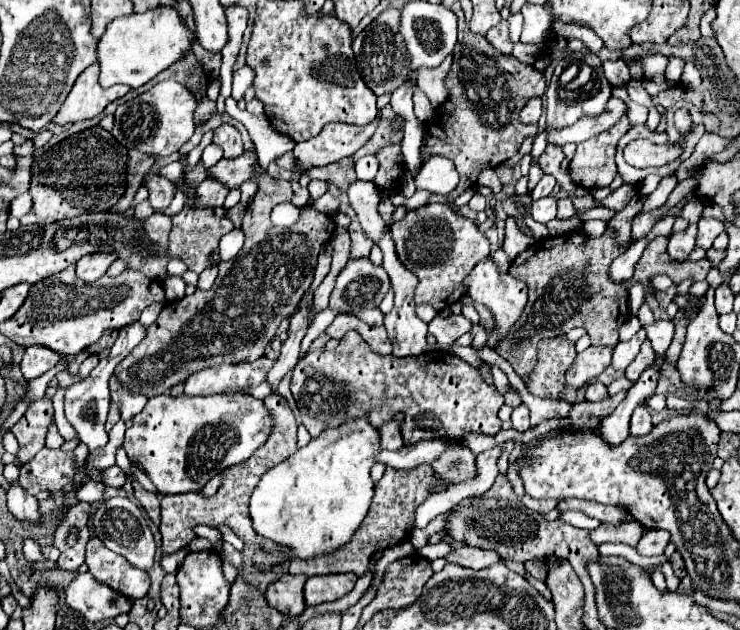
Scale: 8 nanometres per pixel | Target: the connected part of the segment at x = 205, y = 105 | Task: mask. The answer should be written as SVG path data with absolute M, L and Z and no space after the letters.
M204 98L202 102L198 102L198 108L196 108L196 124L202 124L202 122L208 120L212 114L216 114L216 102Z

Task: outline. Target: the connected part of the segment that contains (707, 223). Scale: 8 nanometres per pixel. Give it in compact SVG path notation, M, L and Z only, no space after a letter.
M702 218L698 222L698 238L696 238L696 244L702 246L704 250L708 250L714 242L714 238L724 232L724 224L716 218Z

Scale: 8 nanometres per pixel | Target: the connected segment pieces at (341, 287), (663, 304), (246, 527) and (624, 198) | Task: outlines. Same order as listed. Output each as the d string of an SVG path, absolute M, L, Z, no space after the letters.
M354 258L338 274L330 294L330 308L346 312L376 308L388 290L390 278L382 266L372 264L370 258Z
M674 283L668 290L666 291L656 291L655 297L659 303L660 308L666 310L668 305L674 300L676 297L676 284Z
M270 394L268 398L264 398L264 406L272 416L272 430L270 430L268 440L248 460L234 464L222 472L222 486L218 488L218 492L212 498L202 498L200 492L186 492L180 496L176 496L176 494L174 496L162 496L162 520L160 520L162 554L170 554L170 552L176 552L180 548L186 548L194 538L198 538L194 532L194 528L198 524L206 524L206 526L224 524L246 544L254 544L256 548L262 548L266 552L282 552L282 554L290 552L288 546L282 548L280 544L258 536L256 530L252 528L252 518L250 518L250 510L248 510L250 494L256 488L262 474L298 450L298 444L296 444L298 424L294 420L294 414L292 414L286 398L282 398L280 394Z
M624 182L618 190L610 192L604 200L594 200L594 204L596 206L608 206L608 208L614 208L614 210L622 210L636 194L638 194L638 188L630 182Z

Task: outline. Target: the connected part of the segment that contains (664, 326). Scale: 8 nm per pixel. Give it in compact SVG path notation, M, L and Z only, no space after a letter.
M661 320L652 325L642 326L647 338L652 344L655 353L665 358L665 352L671 344L674 335L674 323L672 320Z

